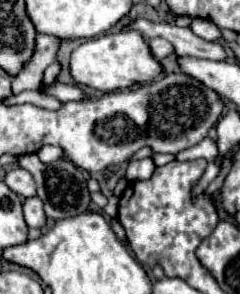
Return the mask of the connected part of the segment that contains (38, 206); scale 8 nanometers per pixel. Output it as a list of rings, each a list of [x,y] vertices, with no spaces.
[[[28,197],[24,199],[24,219],[28,227],[44,227],[46,225],[46,215],[42,209],[42,203],[38,197]]]

